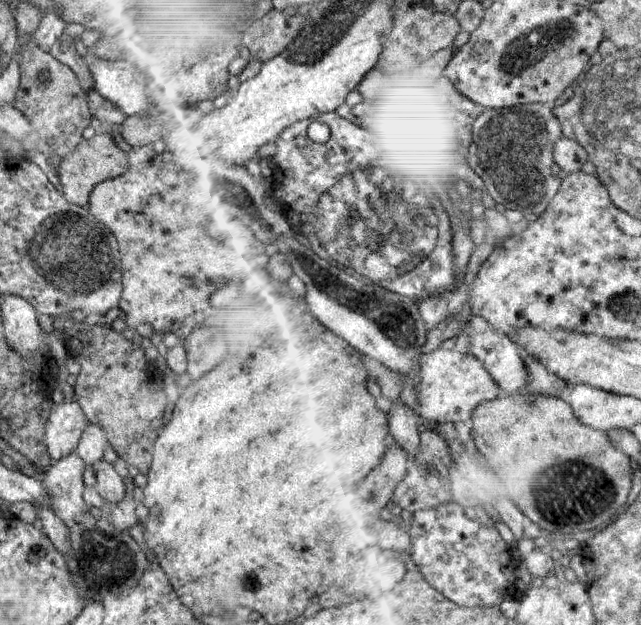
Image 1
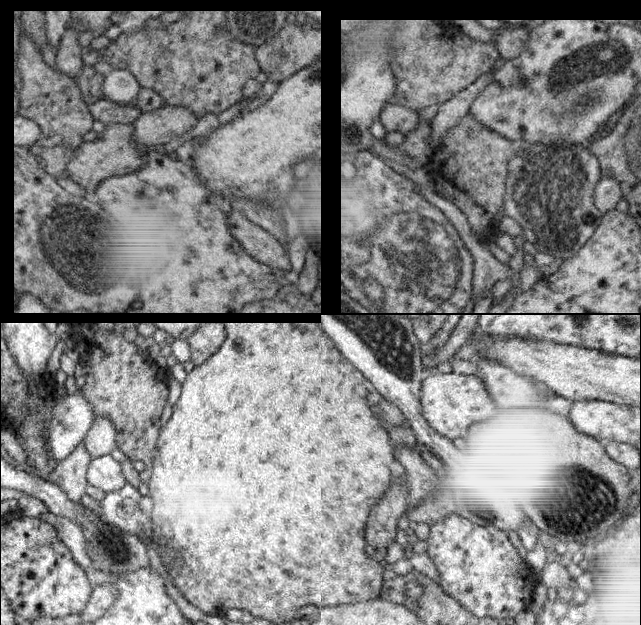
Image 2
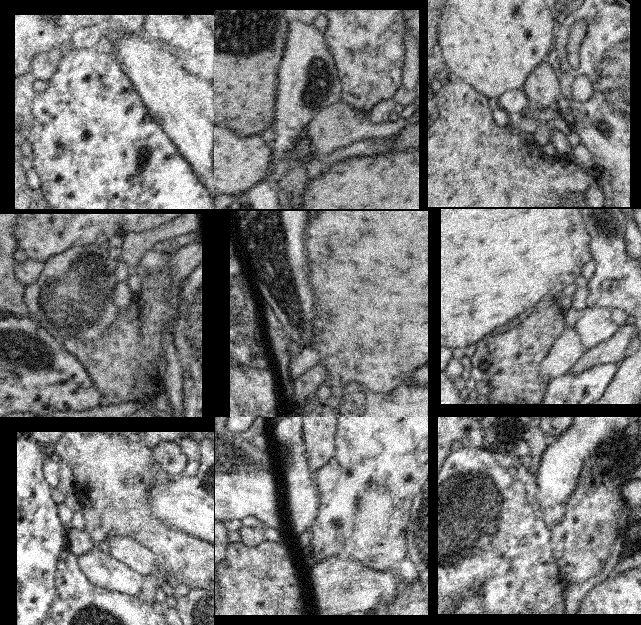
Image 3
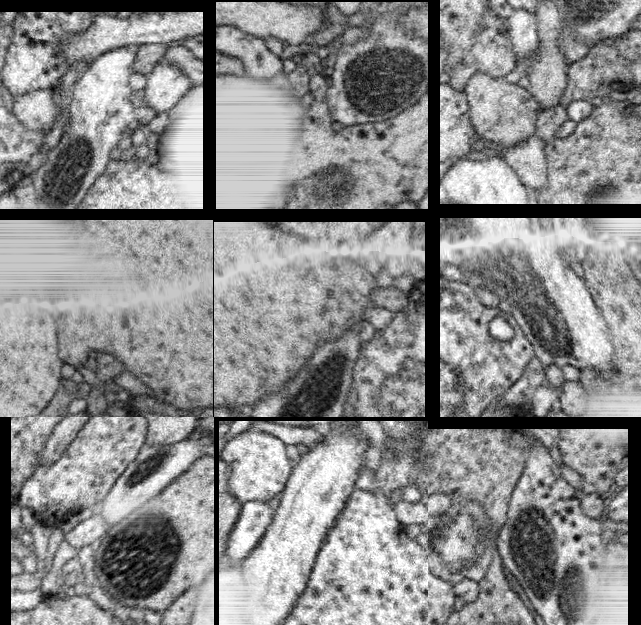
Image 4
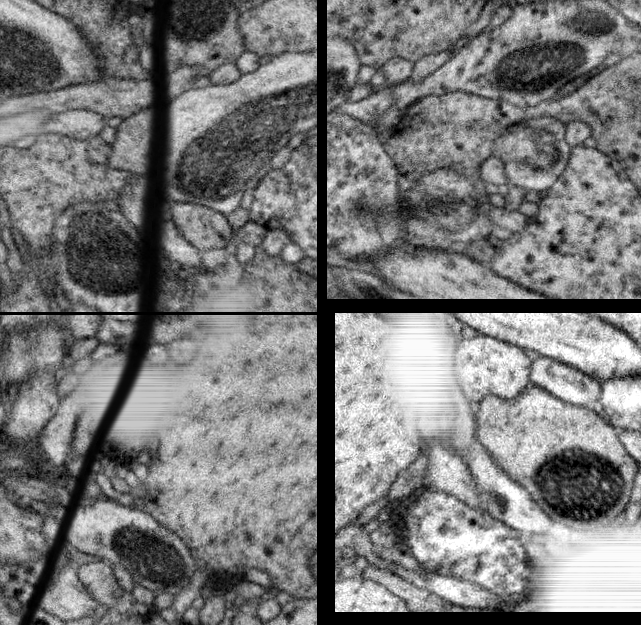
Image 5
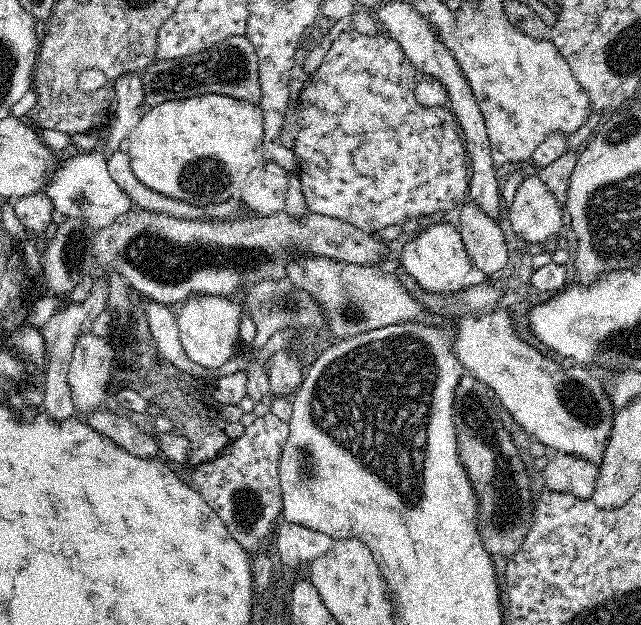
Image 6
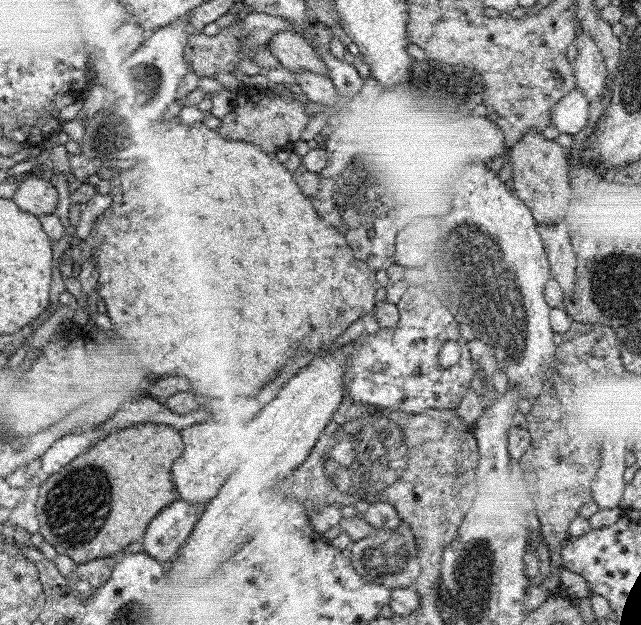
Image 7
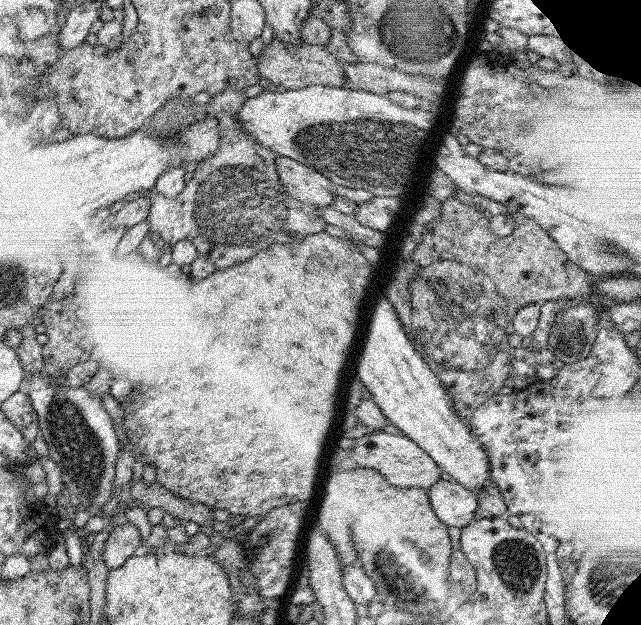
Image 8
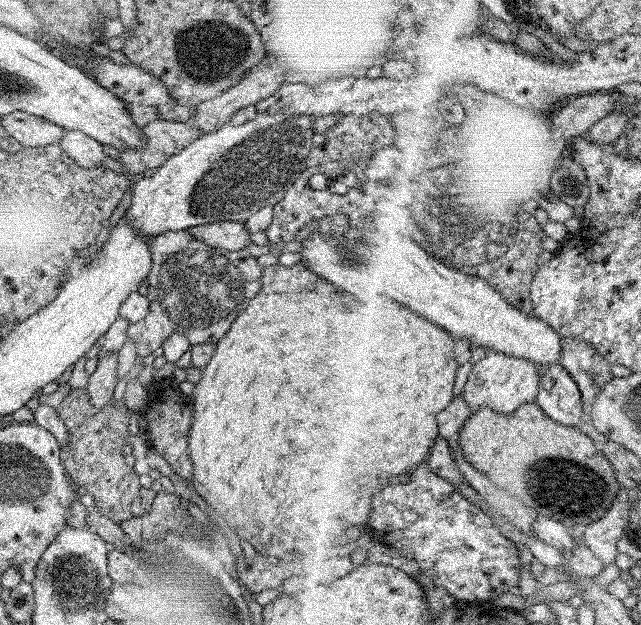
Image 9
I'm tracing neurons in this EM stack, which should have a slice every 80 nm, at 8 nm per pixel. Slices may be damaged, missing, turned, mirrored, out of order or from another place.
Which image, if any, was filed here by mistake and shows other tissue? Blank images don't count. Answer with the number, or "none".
6

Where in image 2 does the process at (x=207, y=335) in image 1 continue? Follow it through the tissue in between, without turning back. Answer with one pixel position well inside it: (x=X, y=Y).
(x=209, y=338)

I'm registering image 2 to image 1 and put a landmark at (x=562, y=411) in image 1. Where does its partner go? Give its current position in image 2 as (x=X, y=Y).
(x=559, y=422)

